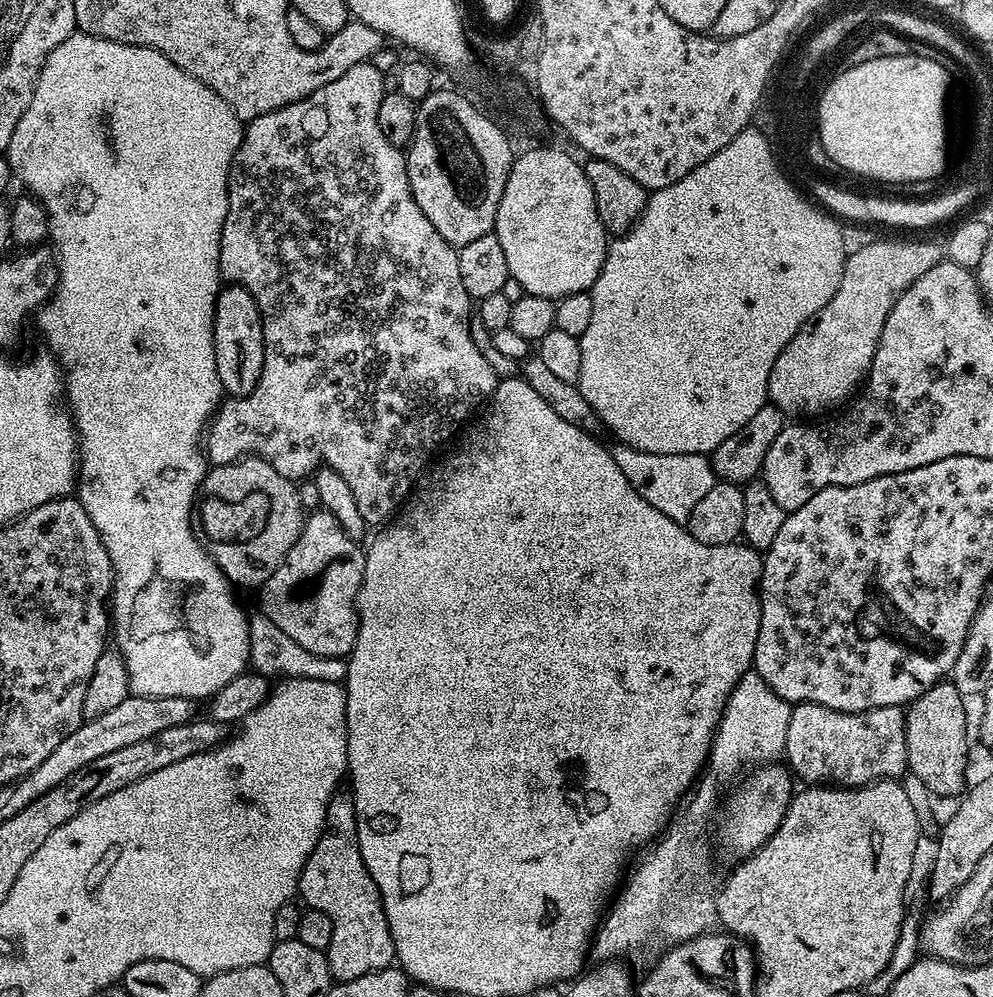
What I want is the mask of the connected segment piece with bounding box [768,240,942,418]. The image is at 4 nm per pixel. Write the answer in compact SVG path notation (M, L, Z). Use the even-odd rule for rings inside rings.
M872 240L853 252L851 249L845 255L842 282L838 282L834 298L830 298L830 302L826 302L826 306L822 306L818 314L809 318L800 327L798 334L790 338L782 354L778 354L768 379L769 401L788 418L812 418L808 416L814 415L815 412L824 412L827 408L839 409L839 404L844 399L847 401L861 387L868 371L872 369L874 354L882 338L882 326L892 313L892 307L896 305L898 297L919 276L926 274L926 270L939 264L941 259L940 248L932 240Z

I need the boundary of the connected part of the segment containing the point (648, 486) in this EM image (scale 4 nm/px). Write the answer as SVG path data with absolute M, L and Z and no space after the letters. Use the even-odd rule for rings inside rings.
M621 444L616 448L613 449L613 456L630 486L671 520L686 522L694 506L709 493L718 480L711 461L705 455L650 454Z

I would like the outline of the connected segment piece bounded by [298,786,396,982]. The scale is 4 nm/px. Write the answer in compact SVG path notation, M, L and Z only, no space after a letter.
M347 787L337 788L335 794L330 798L326 810L324 832L318 838L310 858L306 858L306 866L302 866L302 874L298 881L298 896L307 907L321 908L326 914L330 914L330 922L334 922L334 938L330 938L330 946L326 953L333 981L362 978L362 974L382 970L396 960L394 942L380 891L374 878L370 878L366 870L366 862L362 862L356 833L356 799L352 797Z

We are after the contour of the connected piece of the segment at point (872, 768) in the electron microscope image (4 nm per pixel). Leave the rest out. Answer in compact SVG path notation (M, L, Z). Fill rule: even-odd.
M798 704L792 709L790 726L786 730L783 755L797 781L808 786L835 782L840 786L863 786L878 780L895 780L909 771L906 734L904 733L905 709L872 708L869 712L835 712L821 704Z

